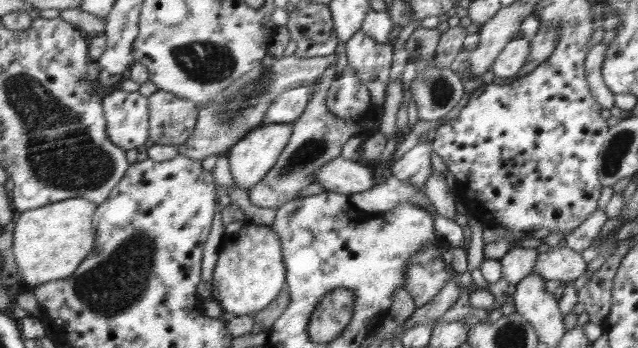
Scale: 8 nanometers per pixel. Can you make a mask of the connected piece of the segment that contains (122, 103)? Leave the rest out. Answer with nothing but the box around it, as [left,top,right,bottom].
[104,90,149,150]

